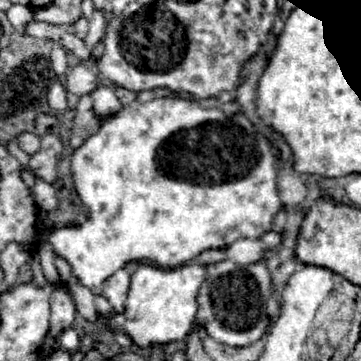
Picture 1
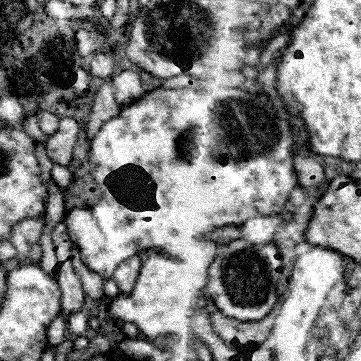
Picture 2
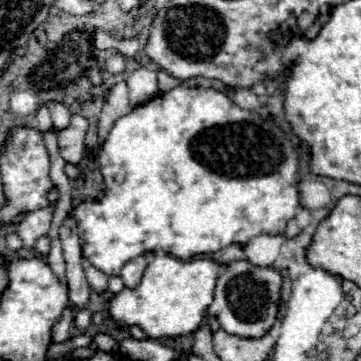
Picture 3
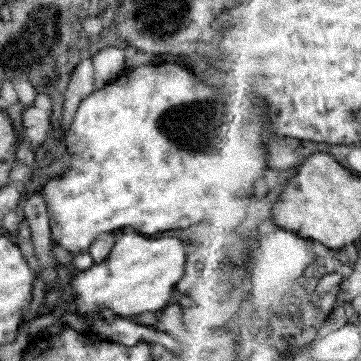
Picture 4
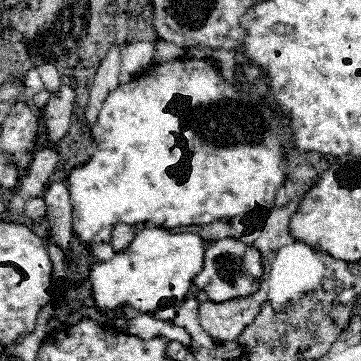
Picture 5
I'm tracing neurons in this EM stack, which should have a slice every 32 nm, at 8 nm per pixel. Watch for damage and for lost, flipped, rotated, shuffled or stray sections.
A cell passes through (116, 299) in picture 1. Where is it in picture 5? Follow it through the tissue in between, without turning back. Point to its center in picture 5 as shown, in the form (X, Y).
(123, 235)

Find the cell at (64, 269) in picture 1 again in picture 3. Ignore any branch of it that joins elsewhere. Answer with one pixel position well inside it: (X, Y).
(97, 280)

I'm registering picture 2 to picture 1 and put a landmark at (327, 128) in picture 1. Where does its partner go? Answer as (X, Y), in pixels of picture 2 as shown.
(349, 111)

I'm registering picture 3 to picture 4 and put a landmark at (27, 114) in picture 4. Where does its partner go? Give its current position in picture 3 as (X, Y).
(60, 135)

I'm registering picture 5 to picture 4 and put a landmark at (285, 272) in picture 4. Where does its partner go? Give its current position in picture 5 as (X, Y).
(303, 285)

